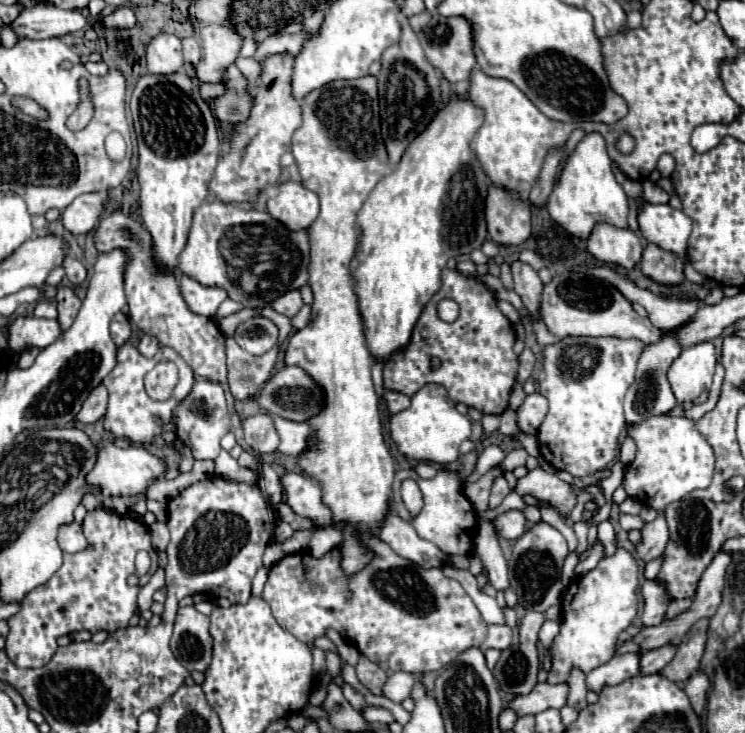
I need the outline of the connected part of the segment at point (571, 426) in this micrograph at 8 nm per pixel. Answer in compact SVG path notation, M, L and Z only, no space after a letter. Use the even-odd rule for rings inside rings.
M567 336L555 344L549 344L541 352L543 360L543 380L539 382L539 392L549 400L549 412L539 426L537 440L541 456L555 468L565 470L571 476L587 476L599 470L605 470L613 464L621 436L625 434L625 416L623 416L623 398L629 386L635 380L637 358L645 344L641 340L621 340L615 336L587 338L587 336ZM581 356L593 356L595 364L591 370L581 368Z

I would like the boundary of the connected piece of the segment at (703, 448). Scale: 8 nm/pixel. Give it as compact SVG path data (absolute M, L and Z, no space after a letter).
M653 416L629 428L637 444L635 460L625 468L623 488L639 504L663 512L671 502L681 500L695 488L707 488L713 478L715 454L707 440L697 432L695 422L683 416Z

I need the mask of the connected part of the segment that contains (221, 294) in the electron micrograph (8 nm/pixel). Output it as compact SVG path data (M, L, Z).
M185 274L179 278L179 284L181 284L181 296L185 304L189 304L189 310L201 316L213 316L217 306L227 298L225 290L201 286L199 282L195 282Z

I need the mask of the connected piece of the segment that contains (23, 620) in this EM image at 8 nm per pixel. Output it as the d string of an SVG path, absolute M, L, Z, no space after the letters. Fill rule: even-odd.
M93 510L93 512L87 512L87 516L85 516L83 532L85 532L85 538L89 540L87 550L77 552L77 554L65 554L63 566L51 576L51 580L45 582L43 586L33 588L33 592L29 592L29 596L25 596L21 610L15 616L9 618L11 632L7 636L5 648L7 648L9 658L19 668L41 668L41 666L45 666L57 650L57 638L63 636L63 634L71 634L71 632L77 632L77 630L89 630L91 634L95 634L99 630L115 632L119 628L125 628L129 624L135 608L137 608L139 590L149 582L149 578L157 570L157 552L151 546L149 530L137 518L119 516L119 514L109 512L109 510ZM139 550L149 552L151 570L145 576L139 578L137 586L131 586L127 582L127 578L131 574L135 574L135 556L137 556Z

